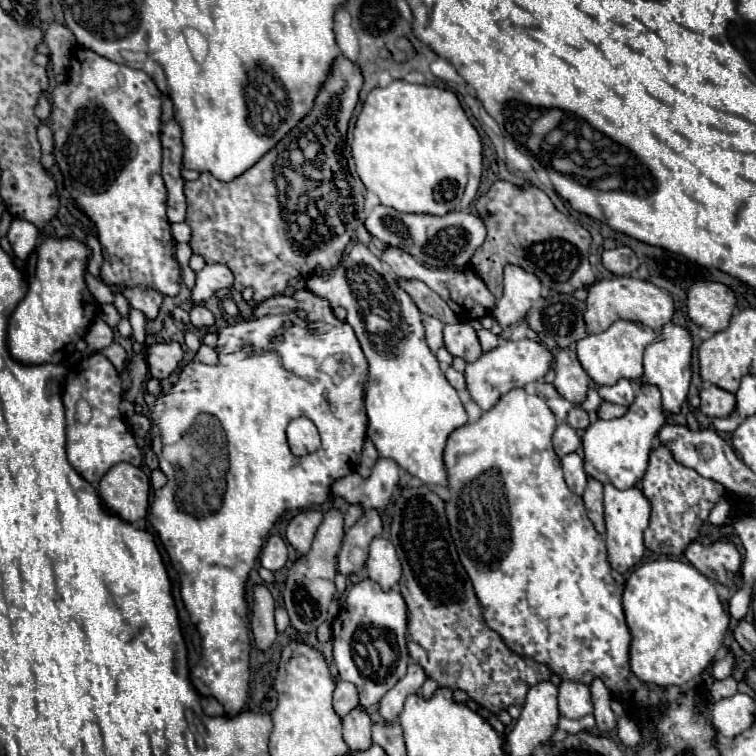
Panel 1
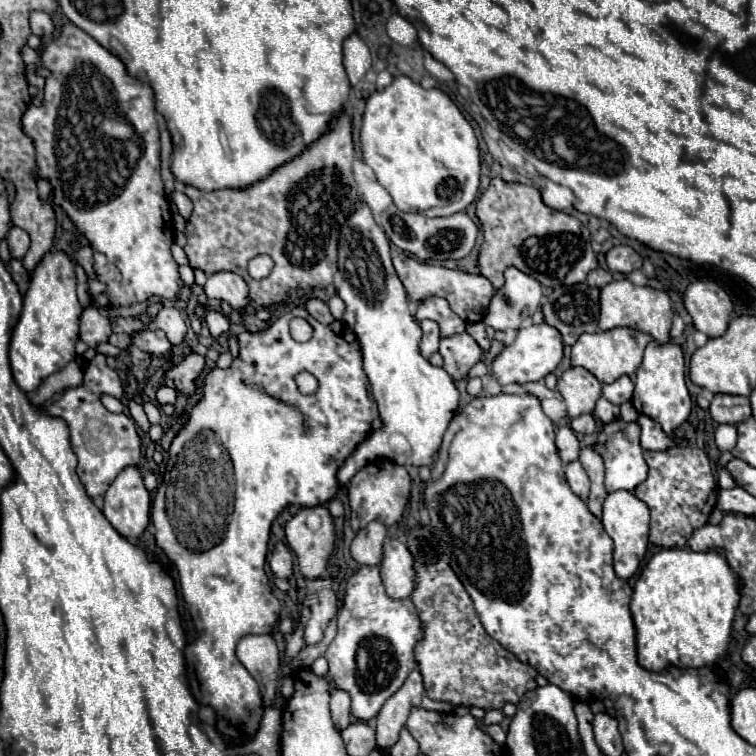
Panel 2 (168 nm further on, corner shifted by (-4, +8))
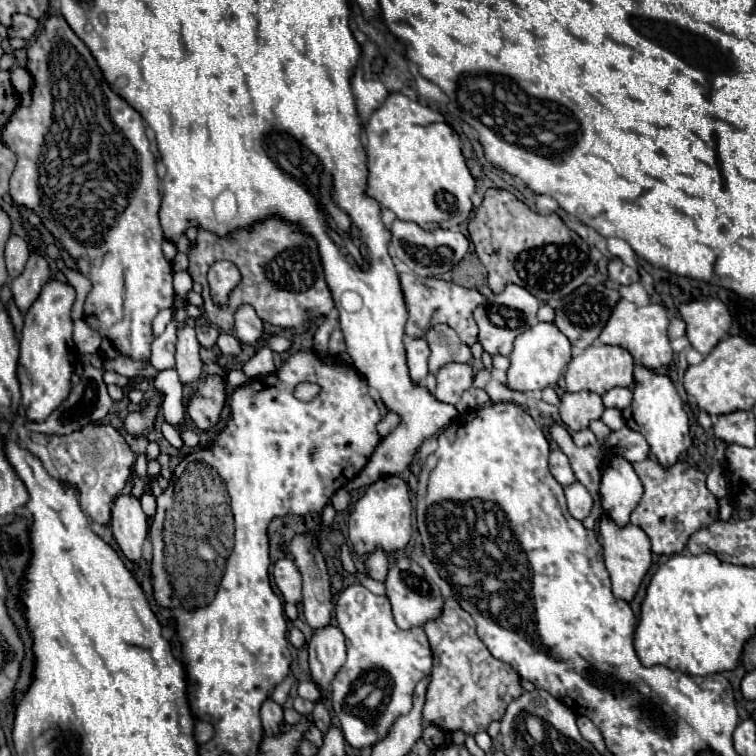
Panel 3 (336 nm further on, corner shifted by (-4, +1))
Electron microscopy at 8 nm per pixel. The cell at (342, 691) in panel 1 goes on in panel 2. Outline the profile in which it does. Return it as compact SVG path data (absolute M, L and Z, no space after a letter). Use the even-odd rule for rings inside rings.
M339 688L331 692L331 718L337 730L343 730L351 724L351 698Z

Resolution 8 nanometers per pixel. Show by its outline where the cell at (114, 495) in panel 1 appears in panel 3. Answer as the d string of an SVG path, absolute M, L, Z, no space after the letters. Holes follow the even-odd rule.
M119 495L111 507L111 529L121 553L137 563L149 531L149 519L133 495Z

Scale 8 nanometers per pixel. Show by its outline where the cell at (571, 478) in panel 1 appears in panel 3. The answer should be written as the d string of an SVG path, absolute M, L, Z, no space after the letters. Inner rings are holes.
M577 481L569 487L565 487L565 497L567 497L567 507L571 517L575 517L577 521L583 521L593 507L593 497L589 495L589 491Z

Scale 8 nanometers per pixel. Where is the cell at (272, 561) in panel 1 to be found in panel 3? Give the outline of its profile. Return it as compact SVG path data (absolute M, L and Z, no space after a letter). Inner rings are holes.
M287 557L279 559L273 569L273 579L287 603L293 603L293 605L301 603L301 575L293 559L287 559Z

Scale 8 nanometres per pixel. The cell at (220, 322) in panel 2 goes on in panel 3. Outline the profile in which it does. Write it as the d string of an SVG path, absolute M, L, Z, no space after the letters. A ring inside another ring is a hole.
M221 333L219 339L217 339L217 347L219 347L225 355L231 355L231 357L241 355L241 343L239 343L237 337L231 335L231 333Z

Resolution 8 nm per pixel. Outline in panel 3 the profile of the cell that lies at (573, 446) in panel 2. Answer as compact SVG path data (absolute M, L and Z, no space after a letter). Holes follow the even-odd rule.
M553 449L551 455L549 455L549 471L551 475L563 485L571 485L575 483L575 475L573 475L573 469L569 465L569 459L559 451L559 449Z

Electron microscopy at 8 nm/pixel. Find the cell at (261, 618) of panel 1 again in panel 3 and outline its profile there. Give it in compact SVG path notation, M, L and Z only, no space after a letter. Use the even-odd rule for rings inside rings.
M267 699L261 707L261 721L265 735L281 735L279 725L283 723L283 709L273 699Z

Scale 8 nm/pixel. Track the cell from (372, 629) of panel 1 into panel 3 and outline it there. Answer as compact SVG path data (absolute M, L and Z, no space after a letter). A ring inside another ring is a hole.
M355 583L339 593L339 599L335 605L335 619L337 619L337 627L345 635L347 661L339 669L339 673L335 675L335 679L331 683L333 711L341 723L345 741L353 749L373 747L375 743L379 743L381 739L385 739L389 735L389 729L397 717L407 715L411 711L411 695L413 695L417 681L431 675L433 655L431 655L429 639L421 627L415 627L409 631L399 629L393 621L389 599L373 595L369 589L365 589L359 583Z

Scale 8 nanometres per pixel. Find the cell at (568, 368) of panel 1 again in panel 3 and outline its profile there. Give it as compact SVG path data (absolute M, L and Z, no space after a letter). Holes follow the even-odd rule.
M579 391L579 393L565 393L561 397L561 419L571 431L579 431L589 425L593 419L601 419L605 405L597 393Z

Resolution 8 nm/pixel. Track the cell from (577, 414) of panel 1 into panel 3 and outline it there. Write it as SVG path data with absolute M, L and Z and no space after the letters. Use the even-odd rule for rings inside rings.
M581 429L577 433L573 433L573 441L577 447L587 447L587 445L597 445L595 435L589 429Z

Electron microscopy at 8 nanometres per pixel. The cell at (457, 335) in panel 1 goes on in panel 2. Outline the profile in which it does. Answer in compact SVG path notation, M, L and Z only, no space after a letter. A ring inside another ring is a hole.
M461 332L459 336L445 336L441 338L441 348L439 348L445 364L443 368L451 374L453 380L465 378L469 368L481 360L483 350L479 344L467 334Z

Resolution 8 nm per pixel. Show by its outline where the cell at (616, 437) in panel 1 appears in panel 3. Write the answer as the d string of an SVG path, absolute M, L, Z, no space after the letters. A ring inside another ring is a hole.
M613 457L605 469L601 479L601 497L603 497L603 511L605 515L617 525L625 527L629 523L631 511L639 505L643 495L643 485L633 471L631 463Z

